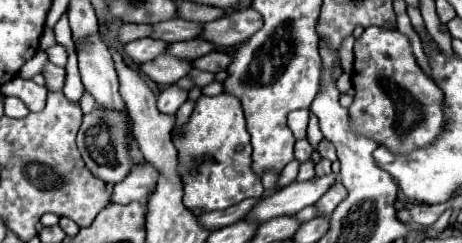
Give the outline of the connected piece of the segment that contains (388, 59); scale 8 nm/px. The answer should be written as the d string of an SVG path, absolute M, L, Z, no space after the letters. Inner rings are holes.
M368 27L364 29L362 37L356 39L354 45L354 75L352 83L356 89L354 101L350 105L350 115L352 115L352 127L356 133L374 139L378 145L388 147L396 155L410 153L418 147L428 145L444 127L444 95L440 87L420 69L412 55L412 45L406 35L400 31L388 31L382 27Z

